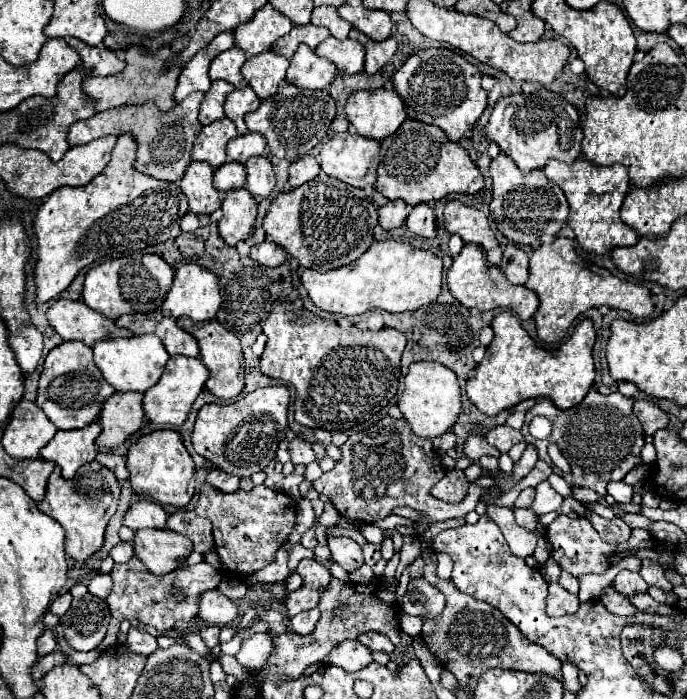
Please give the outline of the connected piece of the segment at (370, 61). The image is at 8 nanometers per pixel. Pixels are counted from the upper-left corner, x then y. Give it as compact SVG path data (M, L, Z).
M352 29L348 37L360 41L366 47L364 71L368 75L374 75L378 69L382 69L392 59L392 55L396 53L396 47L398 47L398 43L396 43L394 37L388 37L386 41L372 41L362 31L356 31L356 29Z

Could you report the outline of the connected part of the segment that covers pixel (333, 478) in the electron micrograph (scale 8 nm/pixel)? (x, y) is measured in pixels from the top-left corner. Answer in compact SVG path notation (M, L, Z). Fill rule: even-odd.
M384 413L376 415L374 419L370 419L370 427L352 433L348 441L340 447L340 451L342 457L334 465L334 469L326 471L312 485L318 493L326 495L334 503L340 515L350 519L372 523L388 517L396 505L408 505L428 515L426 519L416 523L422 533L428 529L428 525L436 521L464 517L470 511L474 511L476 501L480 501L484 495L484 489L472 483L466 499L462 499L459 503L444 503L440 499L432 499L430 489L442 479L444 467L440 455L434 455L432 441L414 435L406 419L394 419ZM426 467L440 467L440 469L432 471Z

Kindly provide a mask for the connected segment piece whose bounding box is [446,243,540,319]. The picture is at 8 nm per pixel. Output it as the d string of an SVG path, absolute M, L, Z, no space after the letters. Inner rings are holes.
M466 243L462 247L460 255L454 259L452 267L448 269L446 281L448 281L448 289L454 295L454 299L458 299L466 307L476 307L478 311L508 307L508 309L516 311L522 319L530 319L536 313L538 303L540 303L538 295L532 289L528 289L526 285L508 283L508 279L504 279L504 273L500 271L500 267L488 265L488 261L484 259L482 247L476 243Z

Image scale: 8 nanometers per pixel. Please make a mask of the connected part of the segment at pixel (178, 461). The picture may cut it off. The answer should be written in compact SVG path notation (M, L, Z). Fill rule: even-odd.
M158 429L138 437L126 453L126 467L130 471L130 485L136 493L142 493L156 503L168 503L184 507L194 495L194 461L188 455L182 435L172 429Z

